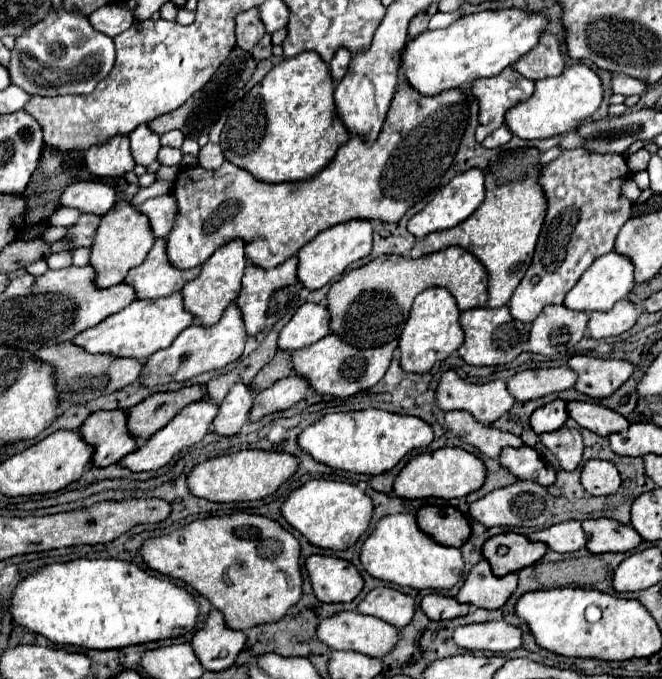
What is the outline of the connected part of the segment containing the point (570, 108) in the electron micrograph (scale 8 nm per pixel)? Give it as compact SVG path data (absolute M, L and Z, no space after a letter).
M575 64L565 68L563 74L555 78L543 78L535 82L535 92L529 100L517 104L505 114L505 124L509 130L525 140L531 138L551 138L555 134L567 134L579 128L585 120L593 116L593 112L599 110L603 102L603 82L585 64Z

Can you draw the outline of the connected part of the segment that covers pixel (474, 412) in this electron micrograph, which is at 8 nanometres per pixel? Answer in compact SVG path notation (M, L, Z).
M447 370L435 388L435 404L443 412L465 410L481 424L491 424L515 404L515 398L507 392L503 380L469 384L453 370Z

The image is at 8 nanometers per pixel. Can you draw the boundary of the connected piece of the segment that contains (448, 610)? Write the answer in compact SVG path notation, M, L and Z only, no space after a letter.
M429 594L421 600L421 610L429 620L449 620L465 616L469 612L469 604L461 604L455 598L447 598L441 594Z

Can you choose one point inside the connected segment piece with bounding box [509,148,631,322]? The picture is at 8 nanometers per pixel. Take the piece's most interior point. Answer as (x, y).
(586, 210)

